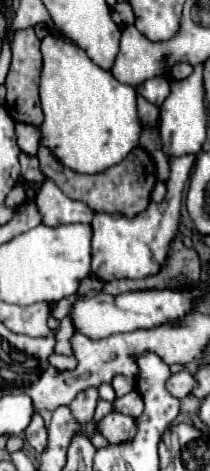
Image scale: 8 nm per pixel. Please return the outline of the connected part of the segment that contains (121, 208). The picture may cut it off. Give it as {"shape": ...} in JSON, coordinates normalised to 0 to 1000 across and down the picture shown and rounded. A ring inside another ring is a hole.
{"shape":[[[214,308],[186,312],[176,333],[195,346],[195,363],[224,380],[262,384],[319,418],[338,418],[357,427],[395,427],[452,452],[519,452],[548,461],[557,456],[643,461],[643,456],[681,452],[710,435],[710,410],[729,406],[729,393],[738,393],[738,346],[729,346],[729,333],[681,312],[643,312],[576,346],[519,355],[490,367],[452,367],[452,372],[395,372],[395,367],[357,367],[338,359],[319,363],[319,355],[290,350]]]}

